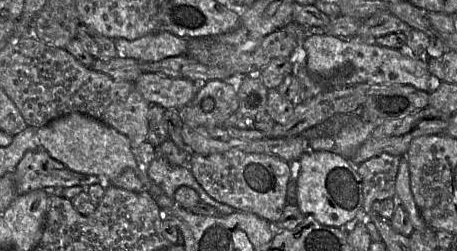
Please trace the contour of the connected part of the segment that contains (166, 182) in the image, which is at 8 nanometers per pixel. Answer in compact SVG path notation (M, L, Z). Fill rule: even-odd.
M157 147L155 159L145 168L145 170L148 177L158 185L169 198L173 197L175 191L179 187L186 186L194 189L198 193L201 202L218 209L222 215L228 215L237 211L229 205L213 199L200 186L187 165L175 166L170 164L160 154Z

